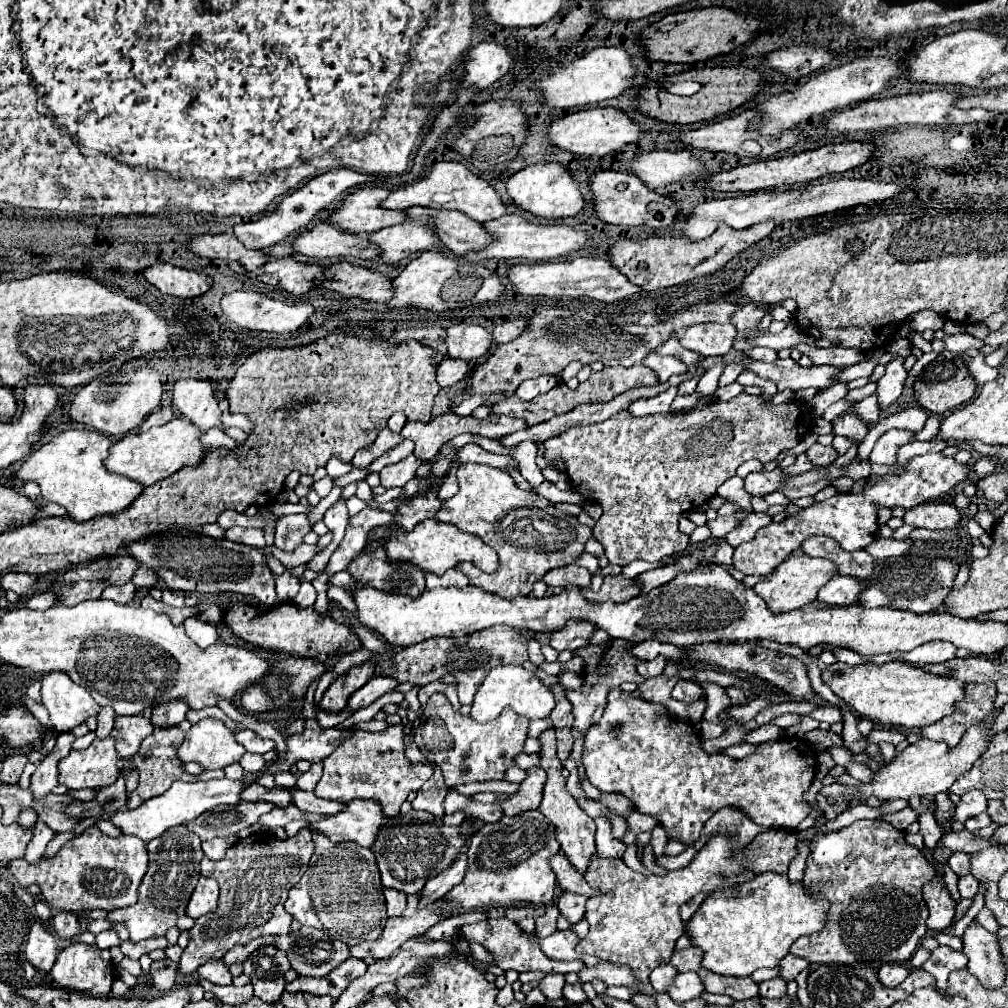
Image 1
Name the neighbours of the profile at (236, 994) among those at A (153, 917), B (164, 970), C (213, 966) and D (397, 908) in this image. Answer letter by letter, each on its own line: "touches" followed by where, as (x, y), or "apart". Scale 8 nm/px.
A: apart
B: apart
C: touches (217, 984)
D: apart

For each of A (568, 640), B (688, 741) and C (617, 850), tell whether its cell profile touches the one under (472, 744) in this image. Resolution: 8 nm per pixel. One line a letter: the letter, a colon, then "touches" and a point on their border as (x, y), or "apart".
A: apart
B: apart
C: apart

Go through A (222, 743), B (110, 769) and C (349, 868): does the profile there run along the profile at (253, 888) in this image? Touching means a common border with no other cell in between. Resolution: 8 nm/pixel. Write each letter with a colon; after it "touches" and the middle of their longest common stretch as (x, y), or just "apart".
A: apart
B: apart
C: touches (300, 879)

